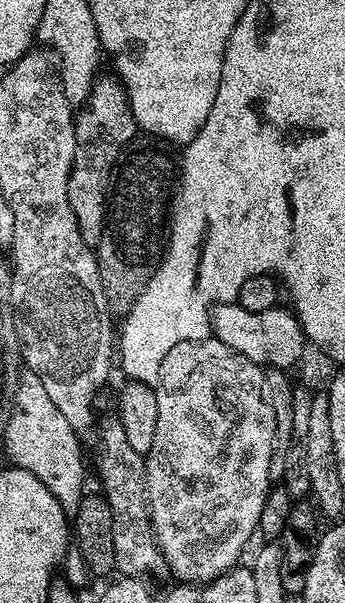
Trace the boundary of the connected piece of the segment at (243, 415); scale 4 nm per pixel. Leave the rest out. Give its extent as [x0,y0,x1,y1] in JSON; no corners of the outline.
[145,339,274,585]

